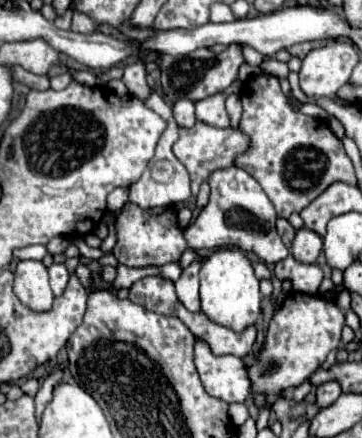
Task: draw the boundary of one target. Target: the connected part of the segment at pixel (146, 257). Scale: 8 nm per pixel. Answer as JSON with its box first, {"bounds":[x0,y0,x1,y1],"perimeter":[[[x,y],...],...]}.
{"bounds":[113,203,187,267],"perimeter":[[[125,203],[121,209],[121,215],[115,219],[115,231],[117,231],[117,243],[113,247],[113,255],[119,263],[127,267],[161,267],[171,261],[179,261],[183,251],[187,249],[187,241],[183,237],[183,231],[177,223],[177,211],[175,207],[153,207],[153,209],[141,209],[135,203]]]}

